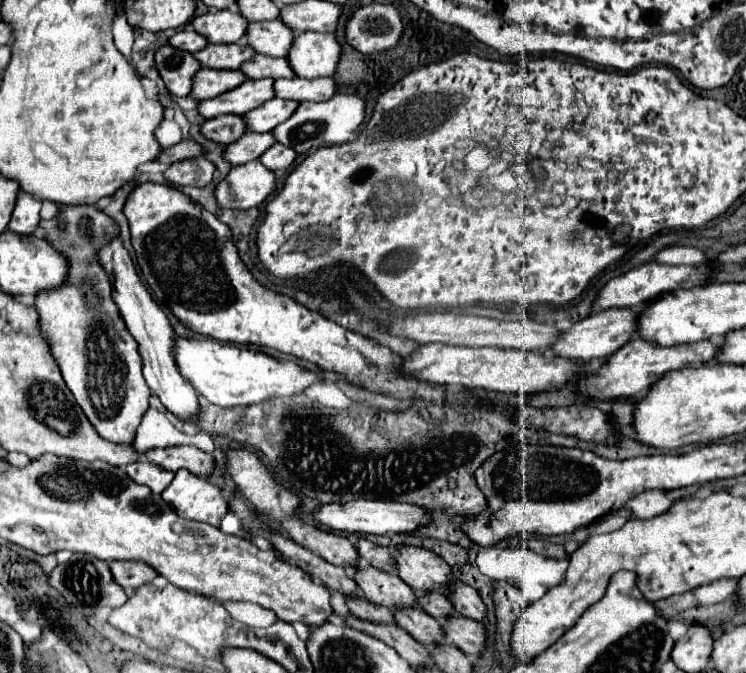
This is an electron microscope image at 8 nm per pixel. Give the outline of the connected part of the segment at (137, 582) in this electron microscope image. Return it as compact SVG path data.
M112 561L110 571L114 581L124 589L146 585L156 577L154 569L150 569L146 563L140 561Z

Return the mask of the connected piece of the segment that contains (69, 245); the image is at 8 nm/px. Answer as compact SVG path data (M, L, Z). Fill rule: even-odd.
M60 205L60 211L52 219L42 219L40 225L44 229L46 241L56 247L68 259L68 275L56 289L46 289L36 295L34 307L38 311L40 335L50 345L50 353L56 359L60 373L66 381L66 387L72 391L76 403L82 407L90 423L94 423L96 431L114 443L132 443L136 435L136 427L142 421L142 415L148 409L150 389L142 375L142 359L138 355L138 343L126 331L124 319L118 313L118 307L112 303L112 285L104 267L98 263L98 251L118 237L118 223L100 211L94 205Z

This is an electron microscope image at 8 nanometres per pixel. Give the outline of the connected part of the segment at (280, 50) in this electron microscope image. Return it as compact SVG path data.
M280 17L248 25L248 45L254 47L256 53L270 57L286 57L294 43L294 37L294 31Z

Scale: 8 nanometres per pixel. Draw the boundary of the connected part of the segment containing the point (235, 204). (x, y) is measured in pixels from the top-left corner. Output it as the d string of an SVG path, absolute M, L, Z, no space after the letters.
M250 161L232 167L226 179L216 187L218 205L224 209L258 207L276 189L276 173L266 169L260 161Z

